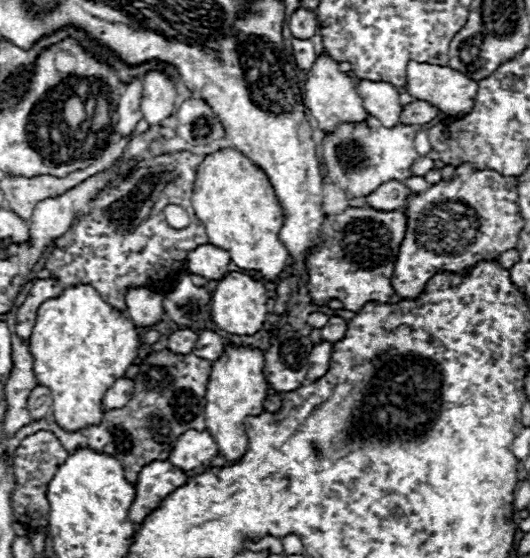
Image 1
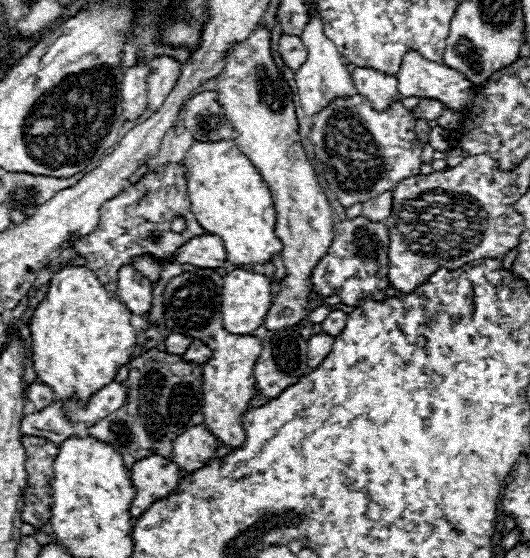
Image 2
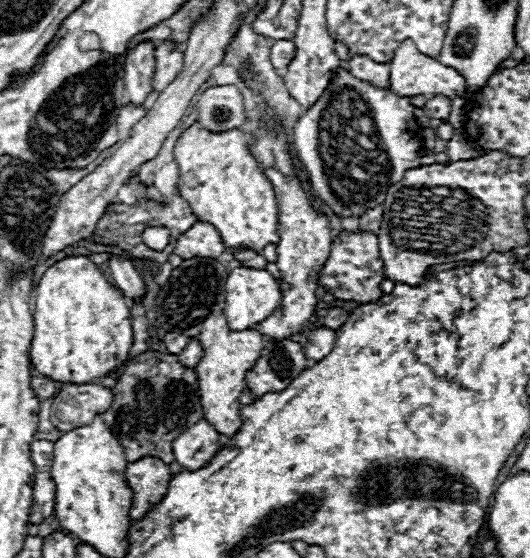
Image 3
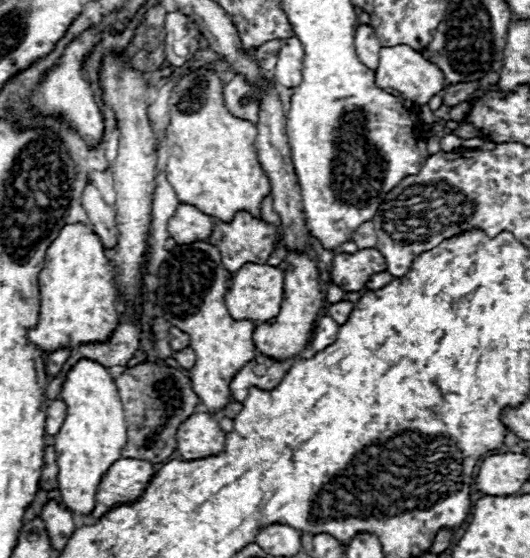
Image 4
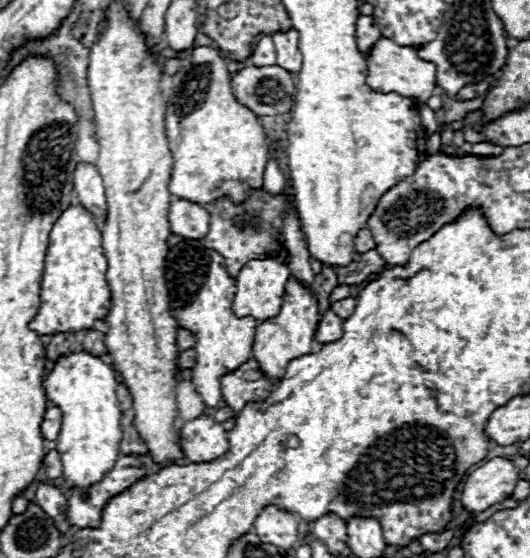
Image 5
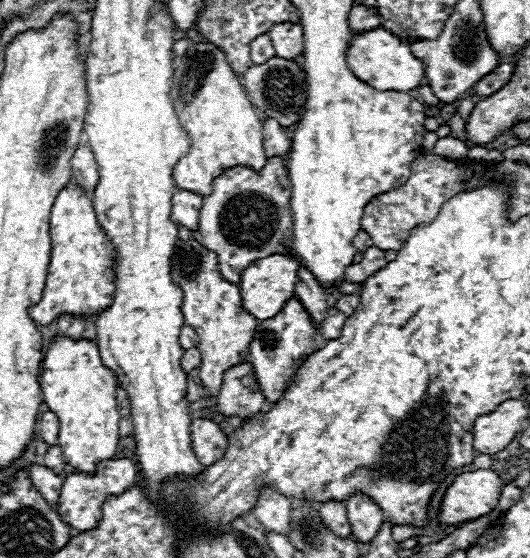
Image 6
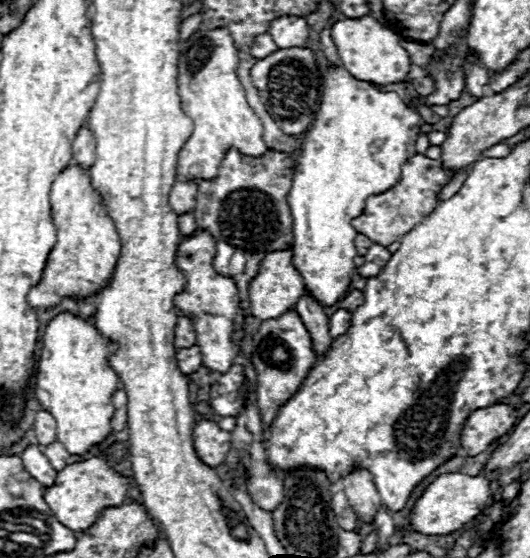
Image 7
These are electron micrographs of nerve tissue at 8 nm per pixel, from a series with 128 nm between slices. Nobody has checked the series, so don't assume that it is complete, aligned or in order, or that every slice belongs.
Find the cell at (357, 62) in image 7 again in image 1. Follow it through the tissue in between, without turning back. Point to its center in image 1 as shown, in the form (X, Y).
(451, 91)

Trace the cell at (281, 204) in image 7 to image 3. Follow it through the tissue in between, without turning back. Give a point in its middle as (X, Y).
(250, 259)

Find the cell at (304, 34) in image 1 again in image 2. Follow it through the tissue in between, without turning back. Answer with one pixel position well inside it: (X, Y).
(292, 14)

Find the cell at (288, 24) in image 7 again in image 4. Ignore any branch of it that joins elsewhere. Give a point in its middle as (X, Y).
(288, 72)

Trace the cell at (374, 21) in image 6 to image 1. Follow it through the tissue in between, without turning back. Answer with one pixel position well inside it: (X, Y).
(381, 99)

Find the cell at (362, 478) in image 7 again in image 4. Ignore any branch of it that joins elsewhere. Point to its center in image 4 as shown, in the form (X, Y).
(366, 556)

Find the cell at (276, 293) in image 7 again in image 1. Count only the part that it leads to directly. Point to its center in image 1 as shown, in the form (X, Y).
(239, 304)

